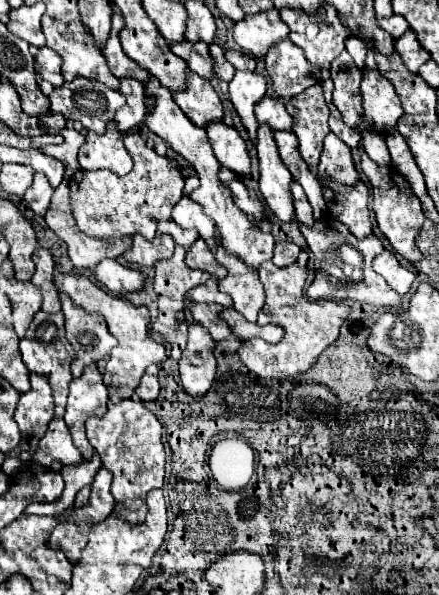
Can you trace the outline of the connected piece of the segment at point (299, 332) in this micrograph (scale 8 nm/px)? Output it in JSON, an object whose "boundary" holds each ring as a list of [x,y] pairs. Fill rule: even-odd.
{"boundary":[[[267,261],[259,267],[257,273],[265,289],[263,307],[271,307],[271,315],[262,315],[263,312],[260,312],[258,321],[281,325],[285,335],[277,345],[269,345],[265,341],[243,341],[237,355],[249,371],[263,379],[289,379],[305,373],[317,361],[319,353],[337,339],[339,327],[349,315],[349,305],[335,301],[309,301],[303,295],[307,271],[297,263],[289,267],[277,267],[273,261]]]}

